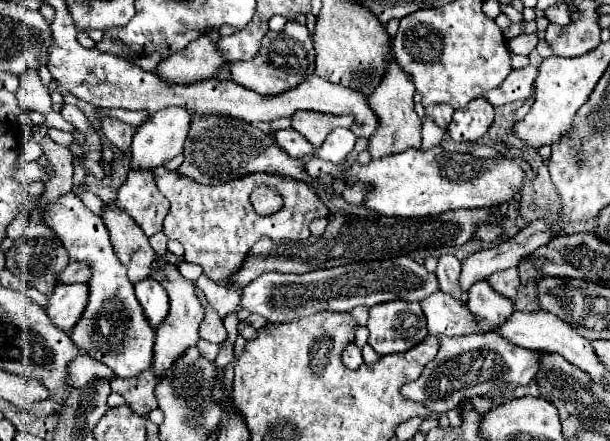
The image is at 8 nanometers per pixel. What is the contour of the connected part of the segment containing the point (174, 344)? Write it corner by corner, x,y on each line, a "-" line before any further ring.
158,232
158,242
150,242
150,246
154,248
154,252
158,252
158,260
154,260
156,268
152,268
152,278
158,280
166,288
168,298
170,298
170,312
168,312
166,320
158,326
156,344
154,344
152,368
154,368
154,374
160,378
172,366
172,362
180,354
184,354
184,350
188,350
190,346
194,346
200,340
200,322
204,318
204,308
202,308
200,298
196,294
196,284
192,280
184,278
176,264
166,264
166,252
168,252
166,234

